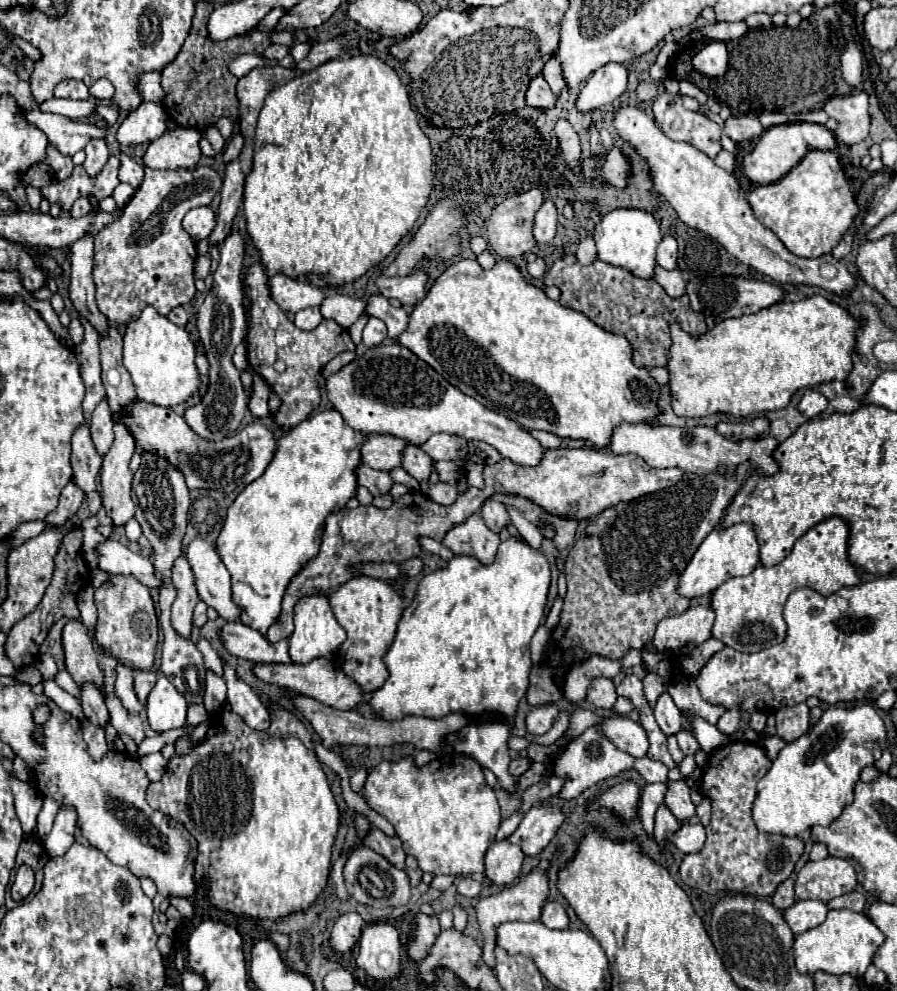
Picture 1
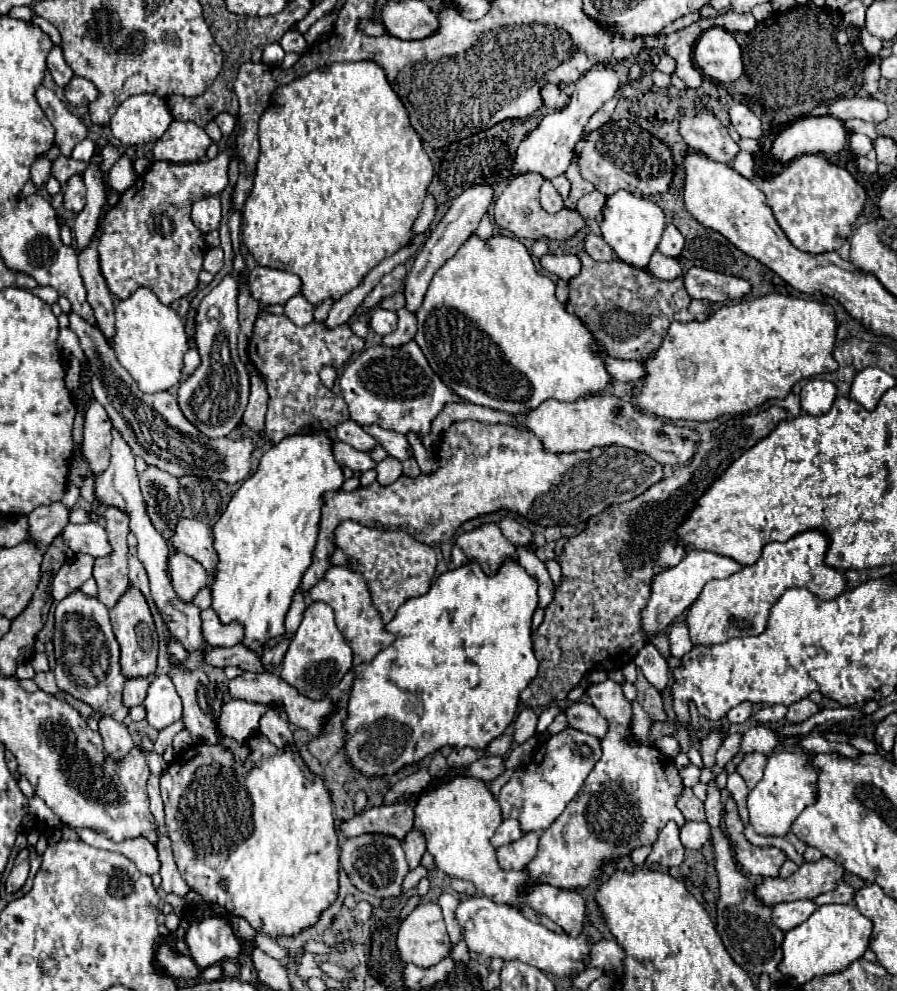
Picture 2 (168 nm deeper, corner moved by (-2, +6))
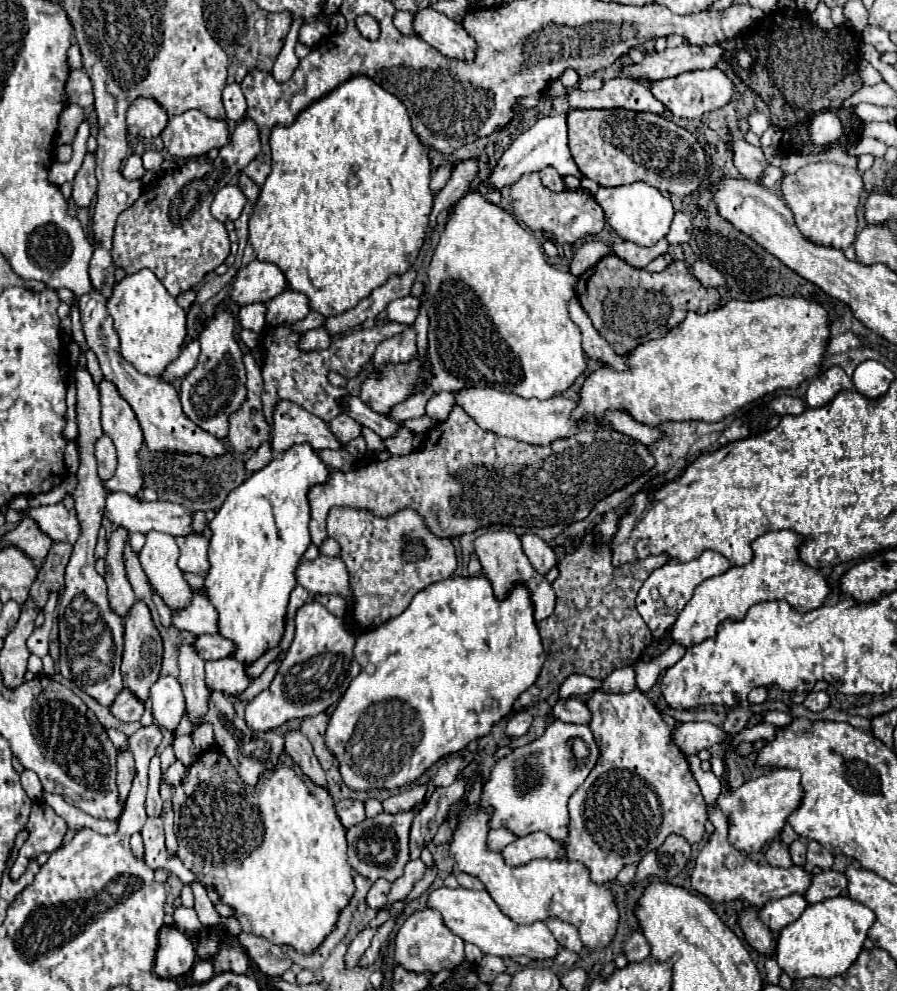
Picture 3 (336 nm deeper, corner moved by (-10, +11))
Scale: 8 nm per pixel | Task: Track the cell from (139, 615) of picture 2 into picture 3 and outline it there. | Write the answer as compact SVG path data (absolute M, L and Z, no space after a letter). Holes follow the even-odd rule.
M136 602L130 614L124 618L124 656L122 656L122 680L124 686L140 700L146 702L152 684L158 680L162 664L162 638L152 624L150 610L144 602Z

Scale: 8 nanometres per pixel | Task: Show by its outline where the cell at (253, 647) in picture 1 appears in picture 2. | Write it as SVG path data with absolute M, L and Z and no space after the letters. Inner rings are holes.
M214 609L202 611L202 633L212 647L234 647L242 643L242 623L222 623Z

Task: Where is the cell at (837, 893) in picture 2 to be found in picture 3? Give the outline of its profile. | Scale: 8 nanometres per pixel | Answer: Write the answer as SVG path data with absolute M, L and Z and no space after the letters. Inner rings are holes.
M822 870L818 874L812 874L812 884L804 892L804 898L814 904L842 894L846 894L846 876L836 870Z

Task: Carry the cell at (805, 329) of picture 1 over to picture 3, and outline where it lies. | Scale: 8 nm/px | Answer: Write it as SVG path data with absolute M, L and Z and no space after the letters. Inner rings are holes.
M770 296L756 302L730 300L722 308L706 314L688 312L686 320L662 338L638 344L626 356L626 372L616 372L606 364L594 370L578 390L578 406L572 412L572 418L580 422L584 416L590 416L600 426L606 426L606 410L624 410L636 422L646 426L658 426L668 420L720 422L756 398L772 394L780 388L798 388L804 380L816 376L828 334L826 310L820 304L806 302L800 296Z

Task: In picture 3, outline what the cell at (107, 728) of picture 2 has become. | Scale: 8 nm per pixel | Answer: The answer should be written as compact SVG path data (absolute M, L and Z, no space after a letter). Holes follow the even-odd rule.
M126 750L126 752L118 754L118 776L116 776L116 784L118 784L120 804L124 804L126 798L128 798L128 792L130 792L130 786L132 786L132 778L134 778L134 758Z

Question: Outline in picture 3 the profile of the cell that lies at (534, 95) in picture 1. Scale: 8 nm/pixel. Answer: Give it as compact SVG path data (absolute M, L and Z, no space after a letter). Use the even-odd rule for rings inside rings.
M622 76L604 80L602 88L594 92L582 92L578 88L570 88L568 102L572 108L582 108L582 110L624 108L624 110L652 112L652 114L664 114L668 110L640 82Z

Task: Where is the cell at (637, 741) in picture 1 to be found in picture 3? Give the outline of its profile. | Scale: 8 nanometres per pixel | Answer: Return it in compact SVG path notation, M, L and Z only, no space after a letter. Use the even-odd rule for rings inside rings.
M566 698L558 700L550 712L556 720L562 718L562 722L572 722L572 724L588 724L590 722L590 710L582 700L576 698Z

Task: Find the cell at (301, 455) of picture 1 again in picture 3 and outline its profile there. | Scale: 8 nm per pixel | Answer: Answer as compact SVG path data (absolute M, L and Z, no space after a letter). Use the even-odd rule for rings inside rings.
M294 444L280 460L272 460L266 468L254 472L248 480L234 488L212 520L212 538L208 548L210 570L204 576L204 594L218 610L218 634L234 642L236 650L232 656L246 666L258 660L266 650L276 648L284 636L288 598L296 586L294 570L310 546L308 490L326 480L328 468L322 464L318 454L308 444Z

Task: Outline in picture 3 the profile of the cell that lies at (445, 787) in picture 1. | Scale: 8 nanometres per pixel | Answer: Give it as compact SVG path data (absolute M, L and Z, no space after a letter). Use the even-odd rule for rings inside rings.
M464 800L452 806L448 818L458 818L458 828L452 834L450 854L458 868L466 874L480 878L498 904L498 908L518 924L544 922L546 918L558 918L570 922L578 928L584 946L594 952L606 948L618 928L618 906L614 902L612 890L604 884L598 886L590 880L590 872L584 864L574 860L532 860L524 866L508 866L500 852L490 852L486 848L488 818L490 810L480 810L476 806L466 808Z

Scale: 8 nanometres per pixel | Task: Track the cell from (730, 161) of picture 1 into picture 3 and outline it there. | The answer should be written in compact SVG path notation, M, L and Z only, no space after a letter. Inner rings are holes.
M768 166L766 168L766 172L764 172L764 176L762 176L762 186L766 186L766 188L774 188L780 180L782 180L782 170L780 168L776 168L776 166Z

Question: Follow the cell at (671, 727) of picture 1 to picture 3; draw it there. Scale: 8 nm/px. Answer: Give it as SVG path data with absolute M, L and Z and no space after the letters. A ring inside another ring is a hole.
M706 550L696 560L690 560L690 562L684 562L684 564L670 560L664 566L660 566L658 570L654 570L646 578L646 582L642 584L642 588L638 592L638 598L636 598L636 608L638 608L640 616L644 618L644 622L648 624L648 628L652 630L652 634L656 638L662 638L668 632L668 628L676 622L678 614L684 610L684 606L688 604L688 600L692 598L694 588L698 584L702 584L704 580L712 578L712 576L724 574L728 568L730 568L730 562L722 554Z

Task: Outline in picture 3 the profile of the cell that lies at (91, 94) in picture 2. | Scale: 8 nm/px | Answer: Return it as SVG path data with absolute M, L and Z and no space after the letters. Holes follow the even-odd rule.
M72 70L68 84L66 84L66 94L68 100L74 104L80 104L82 108L92 106L94 96L92 96L92 82L84 70Z

